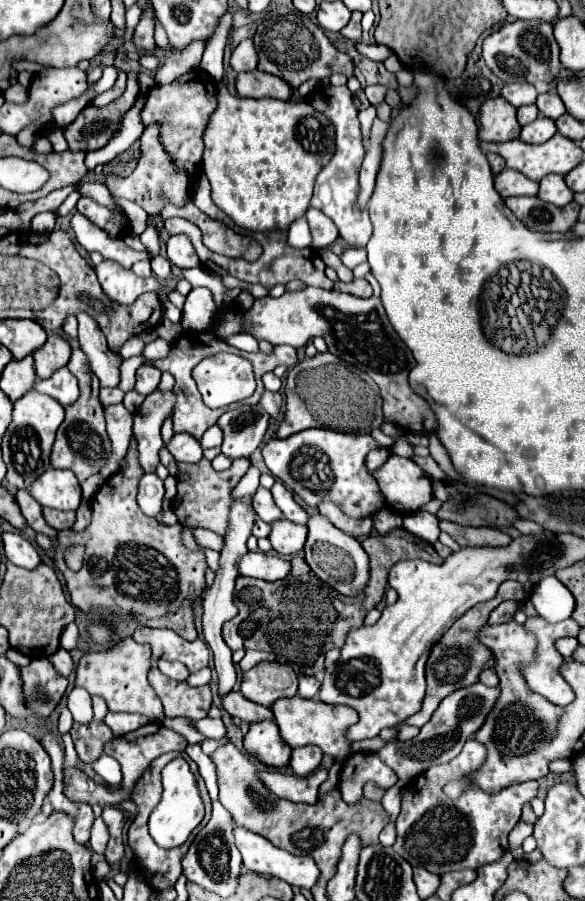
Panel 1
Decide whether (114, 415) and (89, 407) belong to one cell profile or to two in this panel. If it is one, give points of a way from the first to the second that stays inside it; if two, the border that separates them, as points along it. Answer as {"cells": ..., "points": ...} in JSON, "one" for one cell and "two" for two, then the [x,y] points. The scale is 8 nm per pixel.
{"cells":"two","points":[[100,473],[100,471],[106,466],[107,460],[112,456],[112,442],[106,431],[104,407]]}

